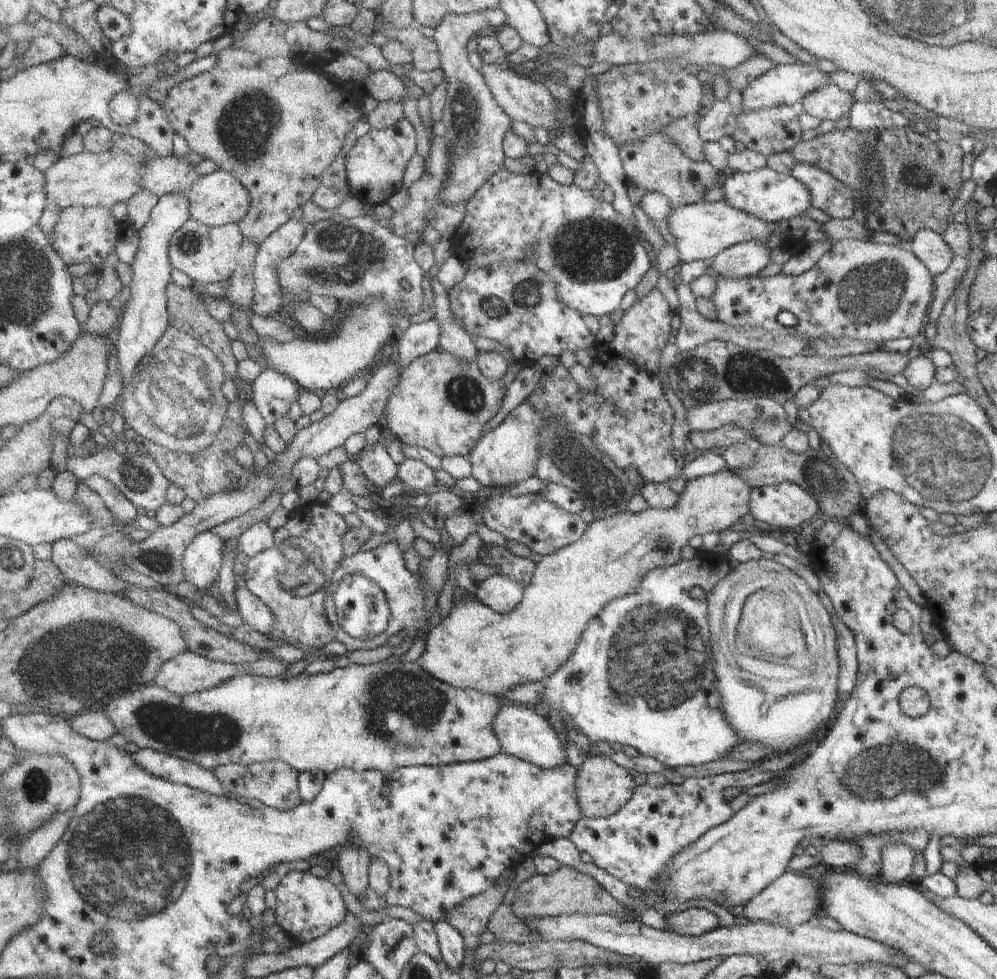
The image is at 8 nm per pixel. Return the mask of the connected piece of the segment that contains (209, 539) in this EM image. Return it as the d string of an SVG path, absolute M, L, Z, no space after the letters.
M205 531L195 537L183 556L183 568L187 583L197 586L201 592L207 592L220 580L224 556L221 546L226 542L211 531Z

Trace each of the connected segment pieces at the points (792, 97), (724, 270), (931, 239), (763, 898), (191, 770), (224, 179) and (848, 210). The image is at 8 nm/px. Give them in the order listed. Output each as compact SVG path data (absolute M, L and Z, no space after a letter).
M774 64L767 72L764 72L759 78L755 78L753 82L749 82L743 90L741 90L741 107L740 111L754 111L768 109L774 106L787 105L790 106L794 102L798 102L809 92L823 88L830 84L829 75L822 72L814 64Z
M739 242L709 260L711 270L723 278L756 276L769 260L766 242Z
M918 230L913 234L911 240L906 242L906 247L915 258L922 262L932 277L947 270L953 254L941 235L931 230Z
M791 870L778 876L753 898L743 904L742 915L748 922L768 922L782 927L797 926L809 921L819 904L819 886L811 876Z
M138 749L132 755L137 766L143 767L143 770L151 774L159 775L159 778L194 787L215 796L228 794L224 784L215 776L213 770L207 770L194 762L153 749Z
M223 169L203 175L195 182L195 186L191 186L191 190L186 195L191 206L191 216L208 227L238 224L250 213L254 200L251 198L251 192L247 190L247 186L243 186L243 182L239 182L239 178L235 178L234 174Z
M795 163L789 175L803 185L807 194L809 194L809 198L811 198L811 206L818 208L830 218L849 219L852 217L853 199L851 198L851 192L841 182L835 180L831 174L819 170L819 167L811 164Z

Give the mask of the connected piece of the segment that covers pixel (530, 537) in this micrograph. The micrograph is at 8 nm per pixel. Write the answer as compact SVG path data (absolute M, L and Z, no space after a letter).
M505 492L489 497L484 503L481 520L489 529L499 532L506 539L527 545L534 554L539 553L542 557L571 546L589 530L590 524L585 523L579 515L555 506L555 502L547 502L547 498L543 498L540 493L513 497Z

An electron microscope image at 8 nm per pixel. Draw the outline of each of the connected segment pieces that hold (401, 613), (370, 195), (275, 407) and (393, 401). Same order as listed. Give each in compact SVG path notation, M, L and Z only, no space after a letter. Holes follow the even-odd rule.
M396 540L384 542L374 549L360 552L359 554L355 554L355 556L346 556L343 558L342 565L335 570L334 575L328 579L324 586L327 590L327 596L325 596L327 618L330 619L331 628L335 630L336 640L341 642L348 651L385 646L387 642L389 642L389 638L395 636L395 634L406 634L413 640L419 639L422 636L424 642L426 642L430 631L434 627L429 626L429 619L425 616L425 590L419 586L419 579L420 578L414 577L413 574L407 570L405 560L403 560L403 552L399 550ZM349 574L361 574L361 576L365 576L365 578L369 578L369 580L378 581L379 586L384 589L387 595L387 602L391 605L392 616L389 628L387 628L383 634L379 634L379 636L375 636L375 638L371 638L371 640L353 638L353 636L349 636L349 634L341 628L341 622L339 622L339 616L337 616L337 604L335 604L333 596L335 596L337 588L339 588L339 584L341 584Z
M405 117L391 128L371 129L369 134L357 139L345 158L347 184L353 196L373 208L386 203L398 192L407 164L417 154L417 132Z
M264 369L252 387L253 401L265 418L266 428L274 426L281 416L289 414L301 391L301 386L292 378L273 369Z
M436 348L417 357L404 369L399 384L393 388L384 413L386 426L406 446L426 448L442 459L447 456L467 456L478 445L485 424L493 420L501 410L506 390L507 386L503 386L502 378L497 382L490 380L479 370L477 362L455 358L455 354L449 354L443 348Z

